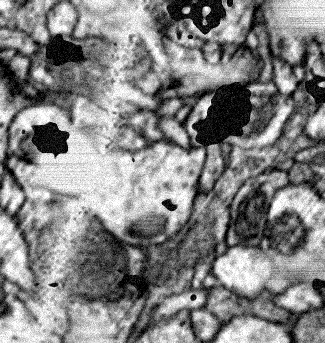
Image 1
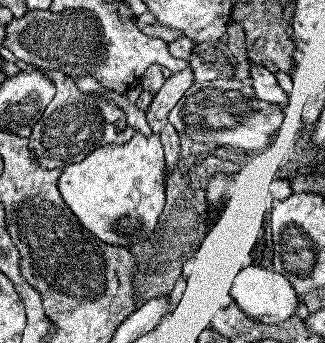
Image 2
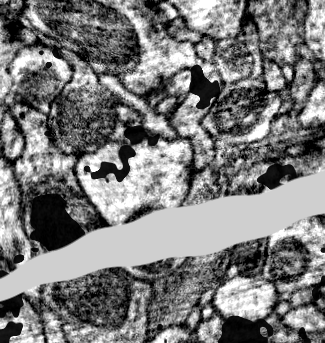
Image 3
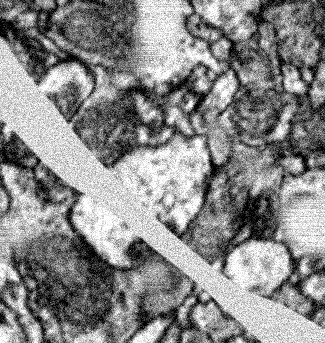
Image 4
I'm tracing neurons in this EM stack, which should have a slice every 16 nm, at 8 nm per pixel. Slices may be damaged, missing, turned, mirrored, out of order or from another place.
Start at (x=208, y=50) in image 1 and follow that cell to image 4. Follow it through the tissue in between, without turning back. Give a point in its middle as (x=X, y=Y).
(x=221, y=50)

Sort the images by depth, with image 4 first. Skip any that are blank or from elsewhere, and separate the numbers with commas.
4, 2, 3, 1

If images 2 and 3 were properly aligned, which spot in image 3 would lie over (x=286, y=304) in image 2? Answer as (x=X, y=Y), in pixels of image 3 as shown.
(x=267, y=304)

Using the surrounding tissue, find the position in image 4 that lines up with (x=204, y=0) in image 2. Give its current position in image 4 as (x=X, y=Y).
(x=237, y=0)

